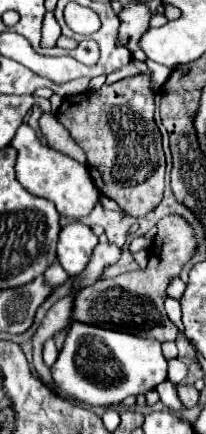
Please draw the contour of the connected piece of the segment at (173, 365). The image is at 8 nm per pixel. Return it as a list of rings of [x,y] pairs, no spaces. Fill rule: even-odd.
[[[174,358],[168,361],[168,380],[175,385],[178,385],[188,373],[188,366],[179,358]]]

